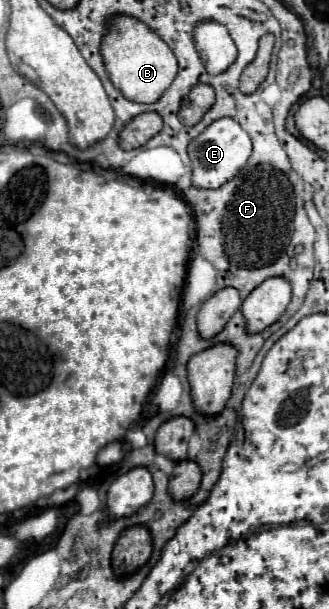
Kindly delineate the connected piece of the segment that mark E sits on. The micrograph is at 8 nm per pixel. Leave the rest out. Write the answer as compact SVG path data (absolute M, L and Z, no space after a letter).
M230 116L214 120L200 136L196 136L188 146L188 156L192 160L192 184L198 188L216 188L232 180L244 166L252 152L252 142L248 132Z

